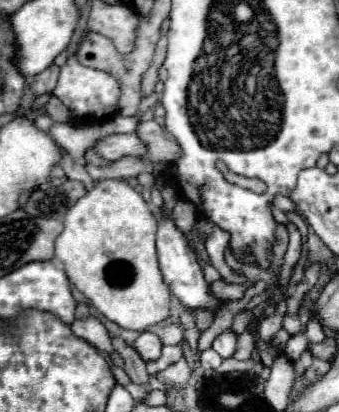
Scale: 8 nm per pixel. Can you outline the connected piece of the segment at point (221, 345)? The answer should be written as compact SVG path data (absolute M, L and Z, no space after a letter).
M229 330L229 332L223 332L215 338L213 348L215 348L215 352L221 354L221 358L229 358L235 352L235 342L237 342L237 334L233 330Z

